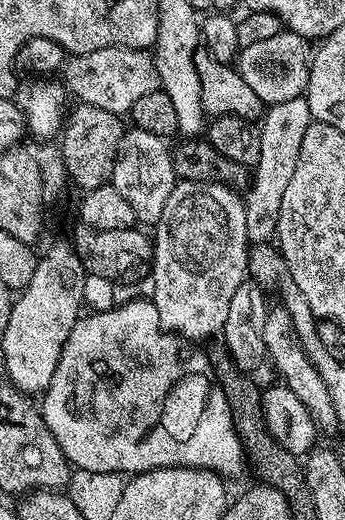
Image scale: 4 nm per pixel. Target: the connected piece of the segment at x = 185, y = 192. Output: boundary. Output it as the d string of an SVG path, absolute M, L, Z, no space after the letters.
M209 181L176 182L165 213L153 227L153 258L149 271L155 274L153 302L168 331L192 341L210 340L222 332L228 320L233 293L249 275L249 242L246 233L244 196L236 188Z

